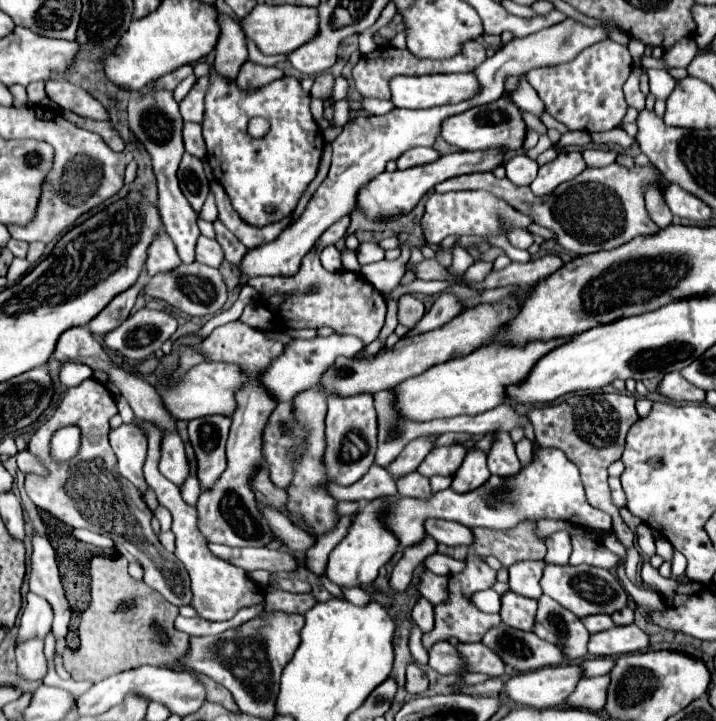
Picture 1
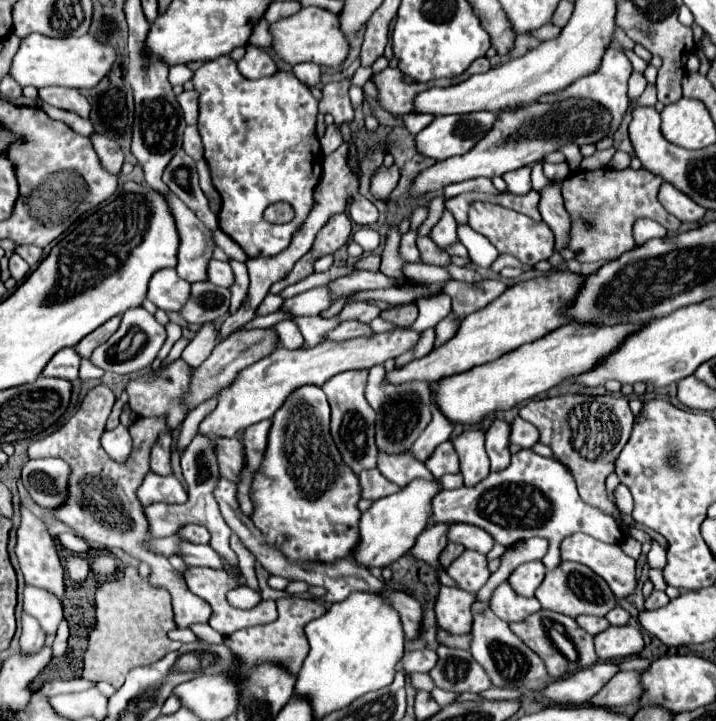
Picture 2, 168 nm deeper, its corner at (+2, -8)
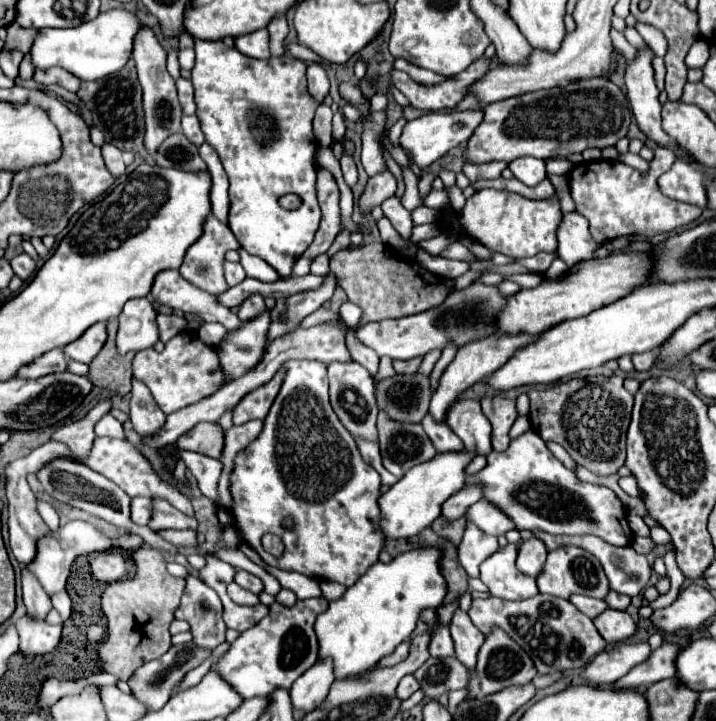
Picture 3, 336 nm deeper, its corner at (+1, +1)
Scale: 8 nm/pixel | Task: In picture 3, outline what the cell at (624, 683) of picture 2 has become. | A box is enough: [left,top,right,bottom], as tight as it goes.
[614,641,678,689]

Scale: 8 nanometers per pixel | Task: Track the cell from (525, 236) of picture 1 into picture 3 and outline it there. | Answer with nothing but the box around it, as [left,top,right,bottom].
[444,189,560,257]

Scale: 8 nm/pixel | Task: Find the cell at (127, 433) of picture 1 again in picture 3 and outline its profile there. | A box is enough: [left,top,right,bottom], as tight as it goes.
[96,413,126,439]

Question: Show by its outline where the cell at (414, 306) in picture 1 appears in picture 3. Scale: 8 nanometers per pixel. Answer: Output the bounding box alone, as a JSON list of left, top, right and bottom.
[330,243,454,325]

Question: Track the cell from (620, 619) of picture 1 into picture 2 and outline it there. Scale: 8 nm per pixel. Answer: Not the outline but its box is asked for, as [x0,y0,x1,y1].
[605,604,629,626]

